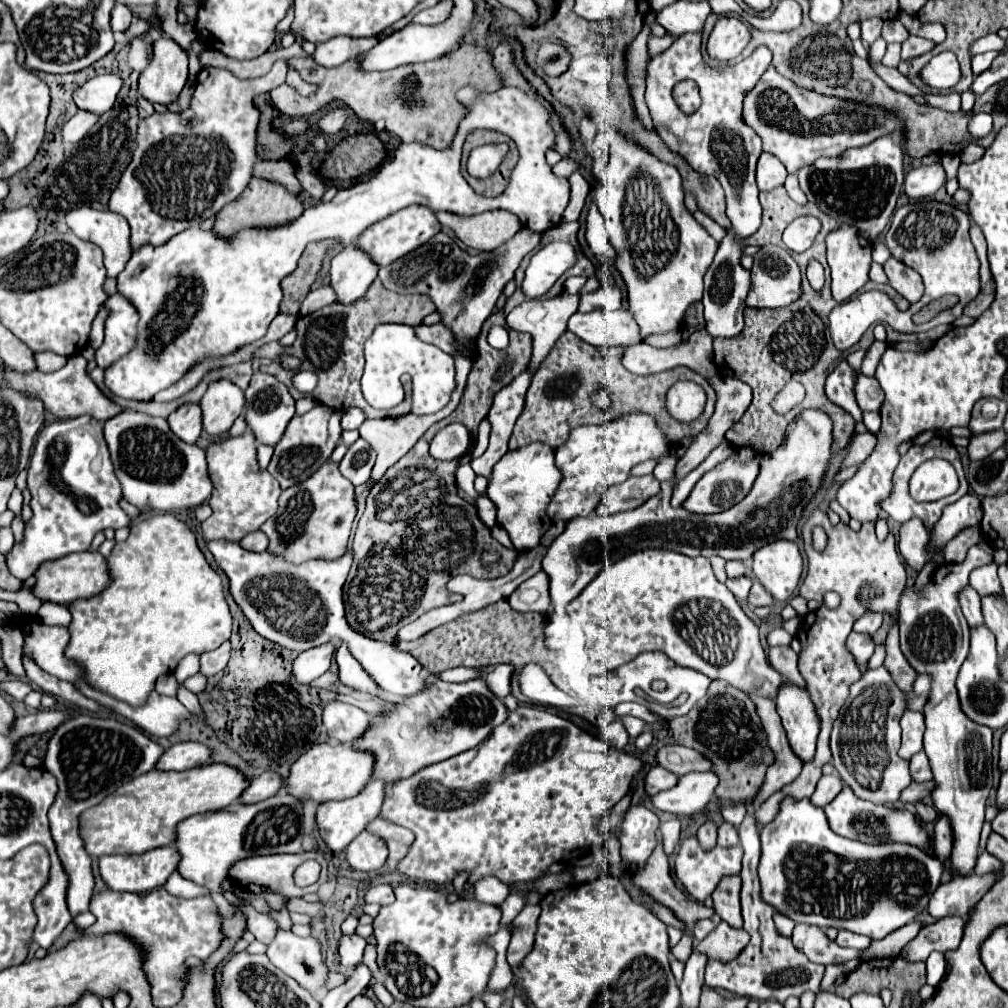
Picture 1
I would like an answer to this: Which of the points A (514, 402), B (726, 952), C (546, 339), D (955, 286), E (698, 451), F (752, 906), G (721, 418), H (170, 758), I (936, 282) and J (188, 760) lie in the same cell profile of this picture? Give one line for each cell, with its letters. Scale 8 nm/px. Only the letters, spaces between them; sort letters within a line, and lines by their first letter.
A
B
C
D I
E G
F
H J

